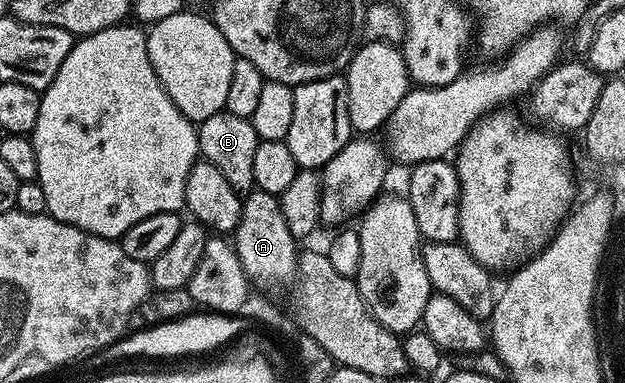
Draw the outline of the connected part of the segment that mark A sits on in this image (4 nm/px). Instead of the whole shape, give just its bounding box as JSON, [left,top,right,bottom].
[233,189,297,288]

